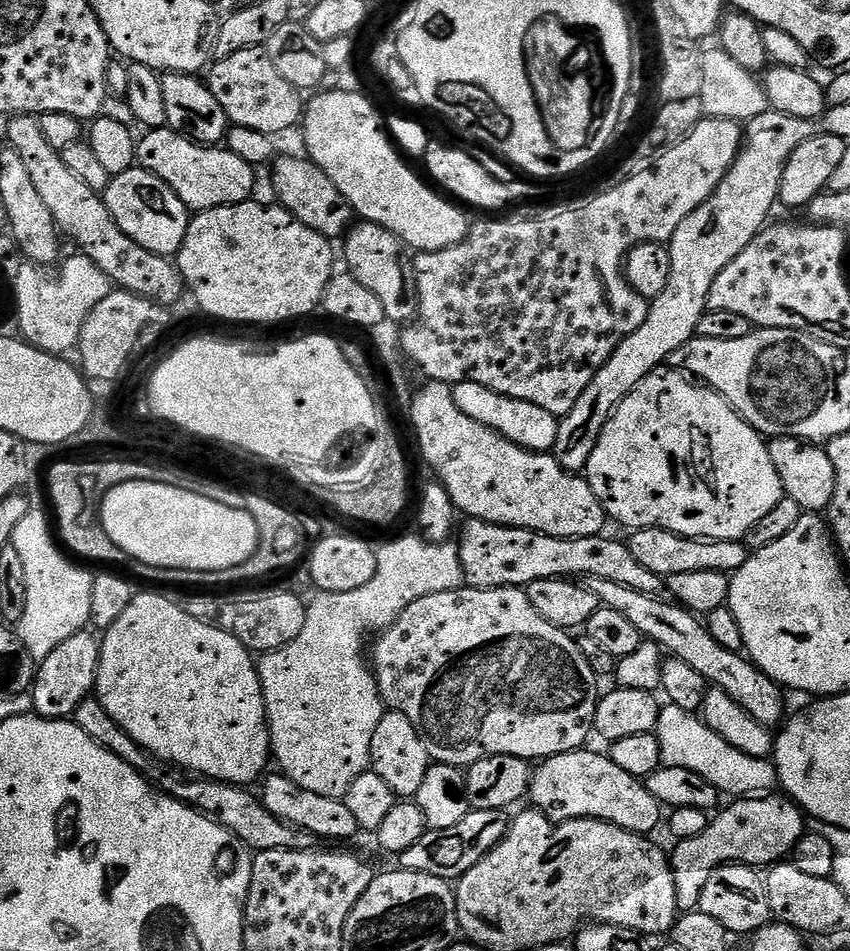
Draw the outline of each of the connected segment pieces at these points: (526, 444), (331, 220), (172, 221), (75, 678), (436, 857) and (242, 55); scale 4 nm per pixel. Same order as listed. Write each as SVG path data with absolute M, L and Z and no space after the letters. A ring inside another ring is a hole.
M462 382L452 388L452 393L458 410L462 410L466 418L482 422L482 426L502 434L510 442L531 452L551 453L555 449L560 420L550 414L550 410L542 410L542 406L534 406L534 402L522 402L518 398L503 396L486 386L478 386L478 382Z
M284 156L271 165L279 207L285 208L291 216L298 218L298 222L310 226L310 230L318 234L329 238L343 237L354 223L354 213L348 199L338 190L338 186L334 186L334 182L330 182L330 178L326 178L318 165L300 156Z
M134 166L126 170L126 174L113 176L102 195L104 204L110 210L114 222L118 222L122 234L134 238L138 246L169 258L175 257L180 251L186 238L190 210L182 198L178 198L178 194L174 194L174 190L162 182L162 178L150 174L145 168Z
M85 630L66 638L65 642L48 654L37 667L33 680L33 711L48 719L71 717L85 697L91 695L96 685L97 666L100 661L100 643L91 631Z
M469 810L466 818L458 822L458 826L450 826L450 830L429 830L414 842L405 852L399 853L399 867L409 872L425 872L449 882L455 882L466 874L466 870L474 867L494 846L502 842L508 833L510 816L507 811Z
M267 47L238 50L230 58L216 60L207 73L206 83L214 98L218 98L218 106L227 114L229 125L258 130L276 138L279 132L288 132L301 123L306 107L305 101L300 101L301 89L290 86L278 74L274 62L270 62Z

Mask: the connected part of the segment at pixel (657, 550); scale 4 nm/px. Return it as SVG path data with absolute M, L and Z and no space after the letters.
M638 528L627 537L630 554L641 566L653 574L670 577L674 574L690 574L690 570L714 570L731 574L748 561L750 549L738 540L702 540L691 536L679 536L661 528Z

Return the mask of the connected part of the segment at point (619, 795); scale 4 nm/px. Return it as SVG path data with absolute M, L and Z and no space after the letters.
M577 750L550 756L539 761L532 773L527 799L532 800L531 807L543 812L551 820L605 820L619 828L631 832L652 834L656 827L661 827L662 806L646 790L643 779L626 774L626 770L614 766L606 754L600 756L589 750Z

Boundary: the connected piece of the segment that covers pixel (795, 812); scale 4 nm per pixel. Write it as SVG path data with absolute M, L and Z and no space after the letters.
M756 794L751 798L733 799L725 812L717 811L717 816L709 819L702 834L679 841L677 848L671 849L672 873L681 909L692 910L699 905L706 878L722 864L747 864L760 870L791 857L796 843L804 837L806 816L793 799L776 795Z

